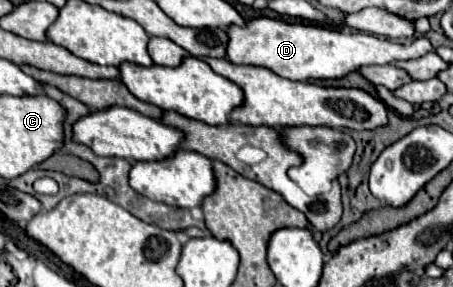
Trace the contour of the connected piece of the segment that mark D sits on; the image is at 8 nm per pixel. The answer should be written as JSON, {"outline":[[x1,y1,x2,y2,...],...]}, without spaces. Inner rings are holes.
{"outline":[[255,17,247,21,245,27,227,27,227,35,227,57,231,63,267,67,273,73,293,81,339,79,349,71,357,71,361,65,387,65,401,59,415,59,433,51,433,45,425,35,415,37,411,45,397,45,371,33,343,33,335,27,285,23,269,17]]}

